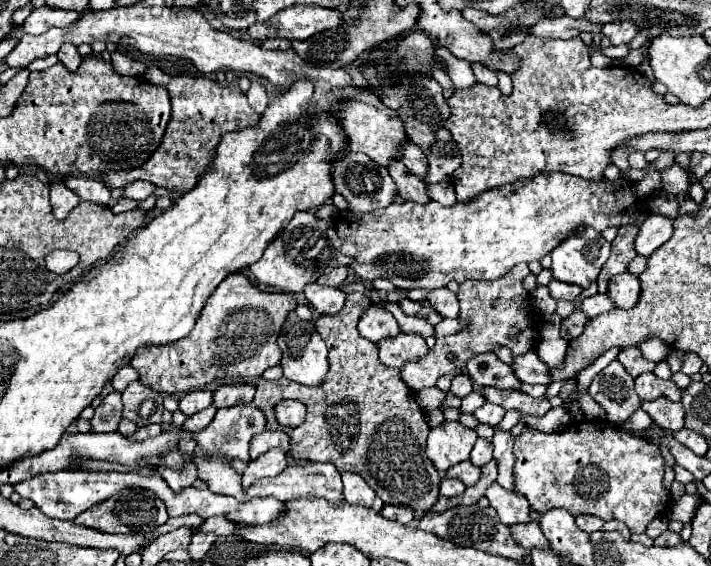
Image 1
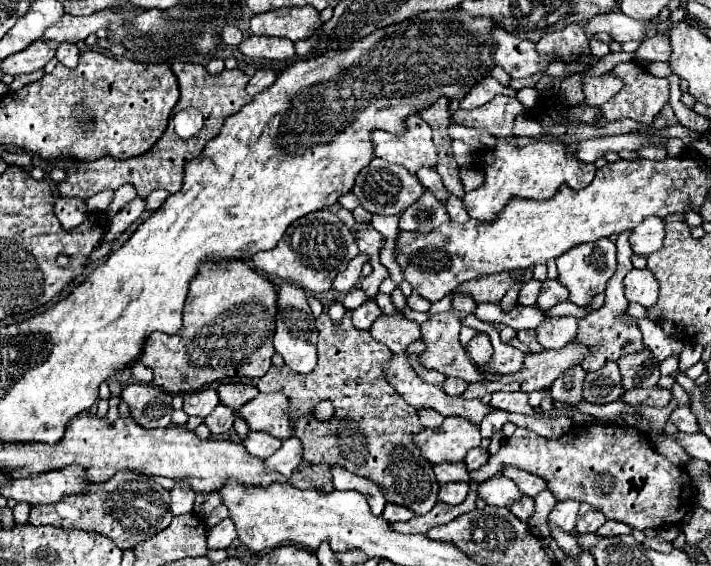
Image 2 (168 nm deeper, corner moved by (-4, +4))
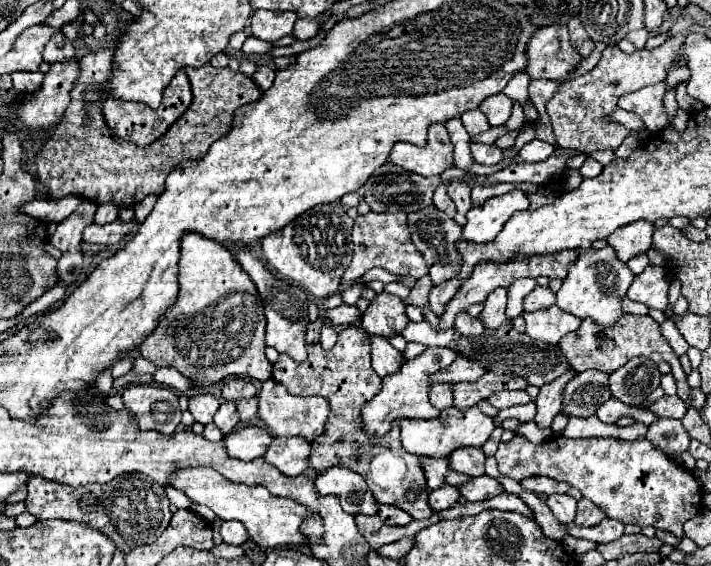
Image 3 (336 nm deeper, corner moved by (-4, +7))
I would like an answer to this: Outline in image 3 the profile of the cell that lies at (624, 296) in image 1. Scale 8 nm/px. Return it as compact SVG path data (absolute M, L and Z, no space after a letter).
M648 266L642 274L634 276L634 282L628 288L628 298L642 302L648 308L664 310L668 304L668 286L670 272L664 266Z

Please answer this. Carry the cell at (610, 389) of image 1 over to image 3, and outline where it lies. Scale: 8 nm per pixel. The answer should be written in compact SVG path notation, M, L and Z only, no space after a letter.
M586 370L576 374L564 390L562 412L566 416L592 416L606 400L610 400L608 376L602 370Z

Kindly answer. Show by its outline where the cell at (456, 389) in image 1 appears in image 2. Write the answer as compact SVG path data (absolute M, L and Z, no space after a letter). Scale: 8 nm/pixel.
M446 377L444 385L442 385L442 391L444 391L446 395L456 397L456 395L462 395L462 393L464 393L466 385L468 385L466 381L460 381L460 379L456 379L456 377Z

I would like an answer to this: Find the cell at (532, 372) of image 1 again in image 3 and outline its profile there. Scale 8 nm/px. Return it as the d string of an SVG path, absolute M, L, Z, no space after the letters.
M456 358L448 368L436 372L432 382L472 382L484 376L488 370L480 366L480 362L472 362L472 358Z

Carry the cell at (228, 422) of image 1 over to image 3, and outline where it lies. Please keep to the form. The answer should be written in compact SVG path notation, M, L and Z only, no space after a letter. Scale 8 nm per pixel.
M266 380L262 384L260 394L258 394L258 416L266 424L268 432L274 438L278 438L278 436L302 436L308 442L312 442L318 434L324 432L324 424L328 420L328 414L330 414L330 406L328 406L326 398L292 396L286 392L284 386L280 386L274 380Z

